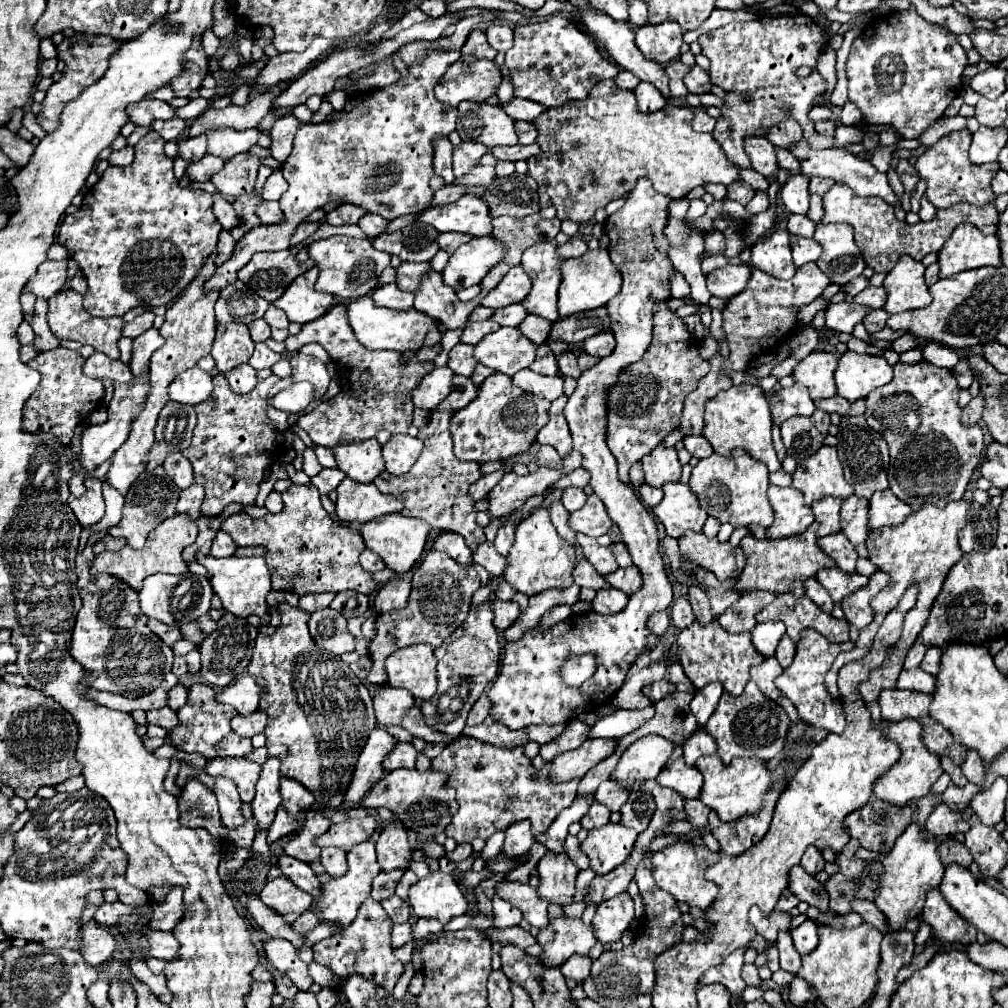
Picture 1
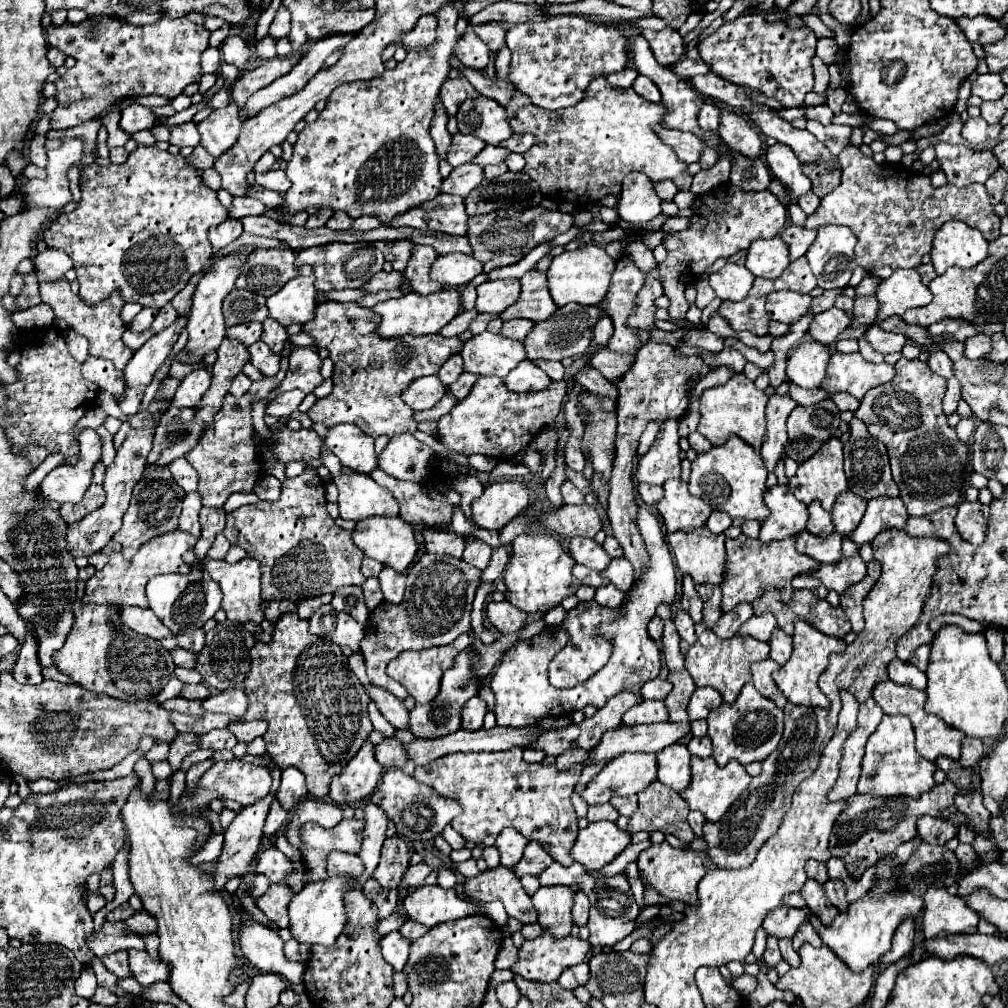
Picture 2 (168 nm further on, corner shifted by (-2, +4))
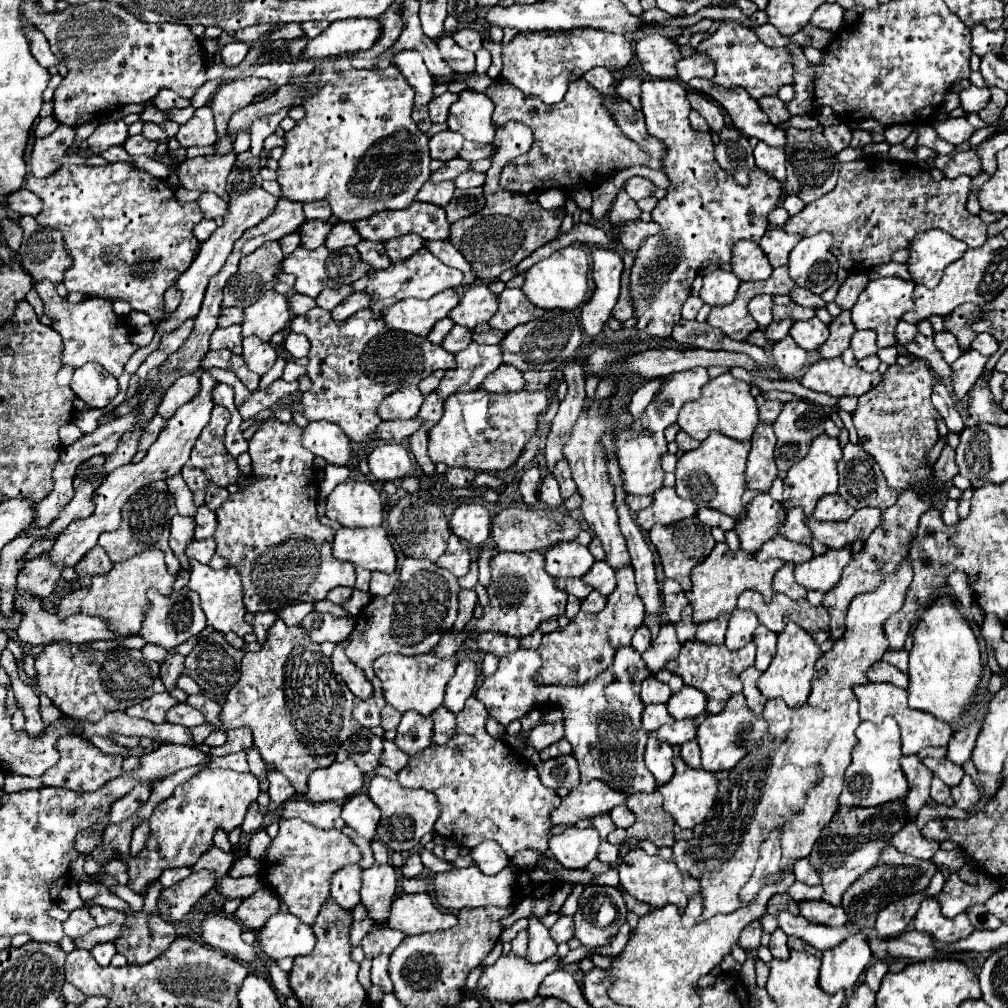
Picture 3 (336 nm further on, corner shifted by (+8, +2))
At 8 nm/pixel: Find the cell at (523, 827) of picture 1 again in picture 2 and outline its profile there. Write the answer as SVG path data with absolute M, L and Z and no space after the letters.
M502 830L496 838L496 848L500 852L500 864L506 868L512 868L520 862L524 848L526 848L526 838L522 838L522 834L518 834L518 830Z

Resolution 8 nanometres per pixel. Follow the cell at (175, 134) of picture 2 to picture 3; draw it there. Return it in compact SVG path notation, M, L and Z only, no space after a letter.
M144 124L144 130L142 134L148 138L148 140L156 140L156 142L162 142L162 144L168 144L168 136L166 132L158 126L158 124Z

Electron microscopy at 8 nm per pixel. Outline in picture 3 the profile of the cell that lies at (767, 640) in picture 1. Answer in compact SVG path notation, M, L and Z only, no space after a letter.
M734 610L730 614L728 630L726 630L726 648L730 650L740 650L748 642L752 642L754 630L758 626L758 616L750 610Z

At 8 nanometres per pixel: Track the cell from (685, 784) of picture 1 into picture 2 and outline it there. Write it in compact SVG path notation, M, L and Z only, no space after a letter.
M672 744L658 752L658 780L676 792L690 784L690 752L684 744Z

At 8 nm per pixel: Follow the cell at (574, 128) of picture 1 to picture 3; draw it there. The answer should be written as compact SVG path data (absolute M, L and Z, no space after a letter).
M496 78L486 96L496 106L492 116L494 128L514 120L526 124L534 134L532 148L504 166L500 174L500 186L504 190L518 194L542 194L550 188L564 188L568 192L578 188L590 190L604 182L604 178L632 166L648 166L650 162L650 156L634 140L628 140L628 136L620 132L620 126L616 124L612 112L608 112L602 94L596 92L596 88L592 88L584 78L572 82L564 100L554 106L548 106L534 96L524 96L504 78Z

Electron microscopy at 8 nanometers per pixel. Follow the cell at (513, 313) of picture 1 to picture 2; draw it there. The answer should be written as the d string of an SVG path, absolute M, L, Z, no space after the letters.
M478 314L472 322L470 322L470 326L468 326L468 332L472 334L472 336L478 336L478 334L482 334L484 330L486 330L486 326L488 326L488 322L492 320L494 316L492 314Z

